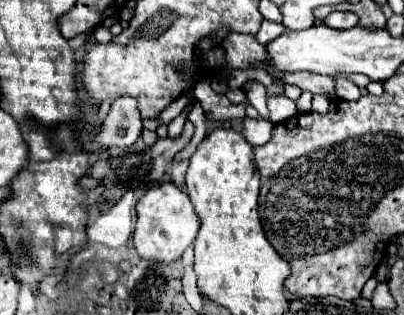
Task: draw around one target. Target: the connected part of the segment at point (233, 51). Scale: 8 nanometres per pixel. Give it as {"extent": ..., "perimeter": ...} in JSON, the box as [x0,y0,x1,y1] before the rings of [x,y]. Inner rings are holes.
{"extent":[222,33,264,69],"perimeter":[[[230,33],[224,37],[222,47],[226,49],[228,65],[232,69],[244,69],[254,61],[264,61],[264,45],[260,45],[252,35],[242,33]]]}

